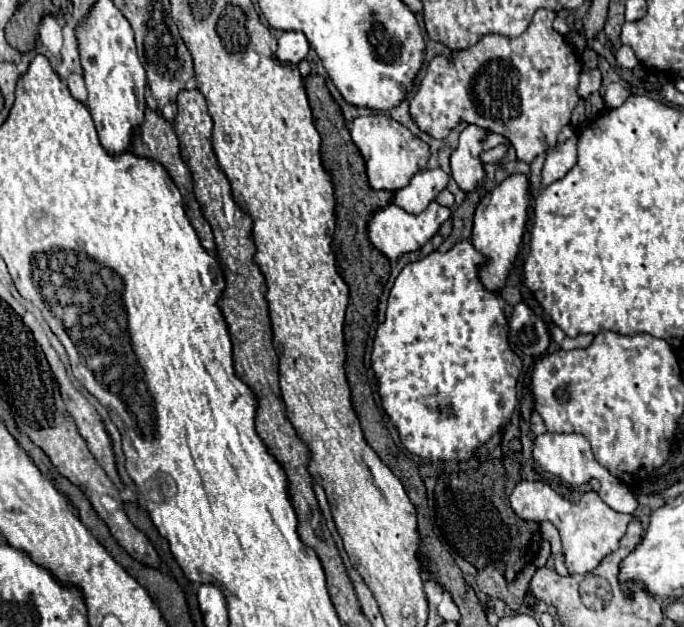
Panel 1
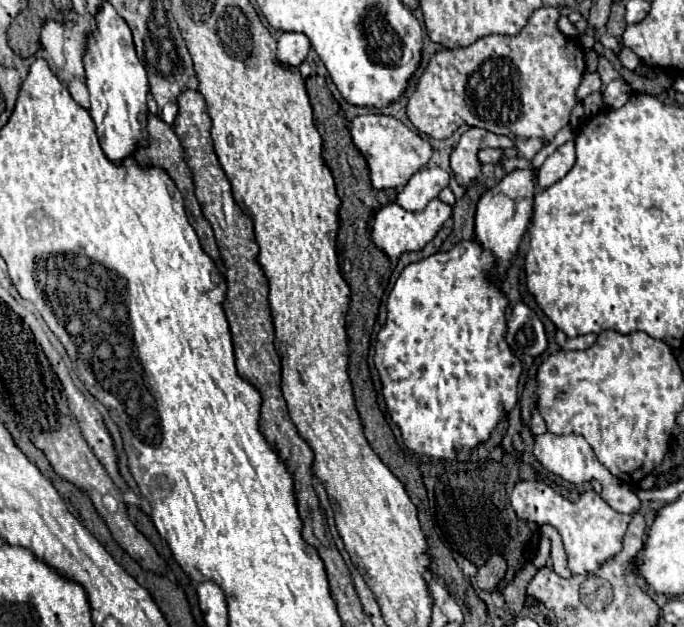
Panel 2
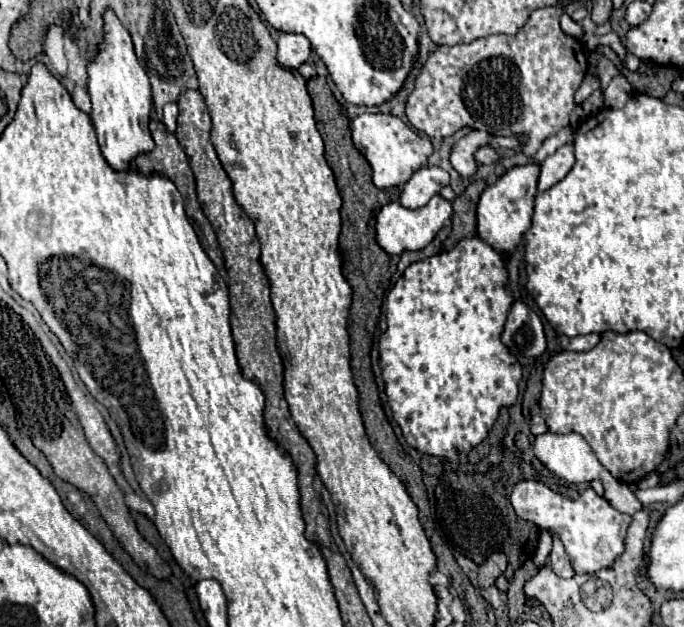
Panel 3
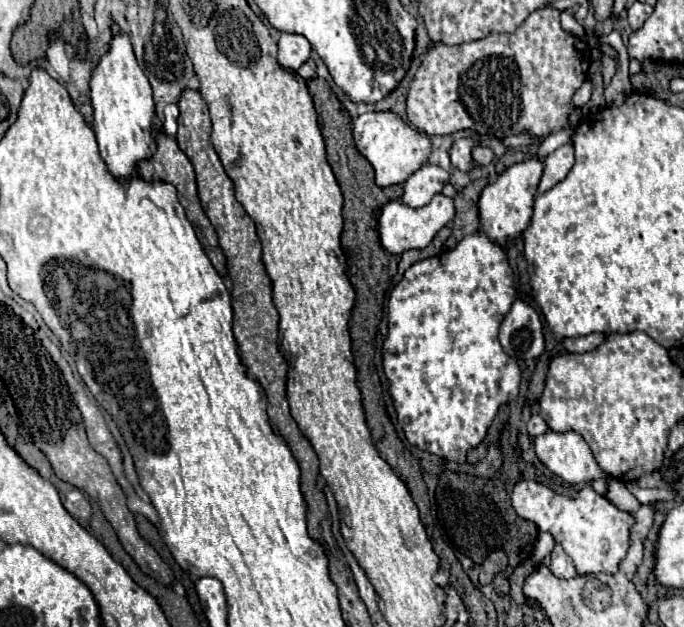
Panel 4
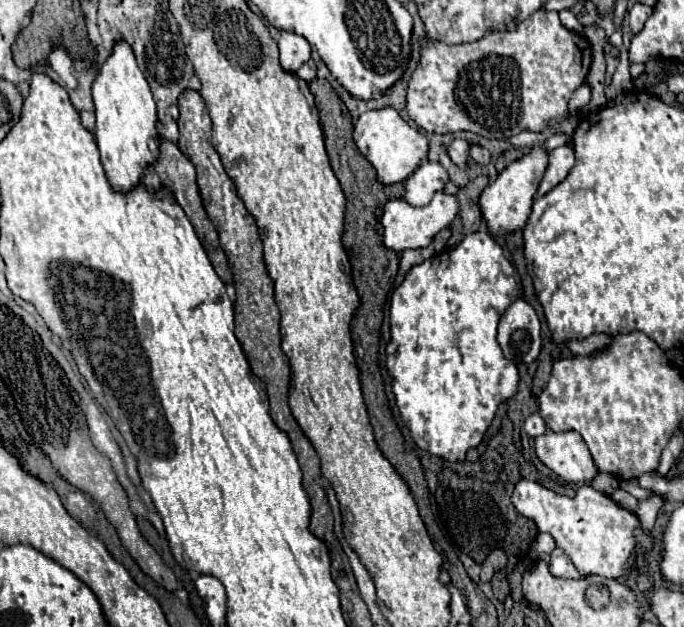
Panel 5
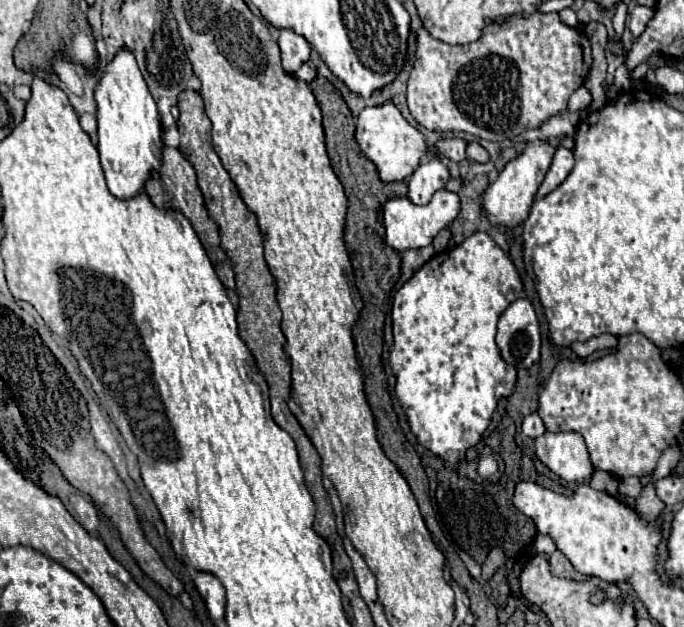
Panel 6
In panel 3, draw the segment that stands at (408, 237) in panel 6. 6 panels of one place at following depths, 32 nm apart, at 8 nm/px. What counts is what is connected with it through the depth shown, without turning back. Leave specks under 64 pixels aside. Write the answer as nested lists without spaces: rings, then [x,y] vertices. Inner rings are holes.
[[[434,196],[420,210],[408,210],[398,202],[390,202],[376,216],[376,242],[390,256],[400,256],[406,250],[422,250],[432,242],[432,238],[438,234],[444,222],[450,218],[452,218],[452,204],[440,196]]]

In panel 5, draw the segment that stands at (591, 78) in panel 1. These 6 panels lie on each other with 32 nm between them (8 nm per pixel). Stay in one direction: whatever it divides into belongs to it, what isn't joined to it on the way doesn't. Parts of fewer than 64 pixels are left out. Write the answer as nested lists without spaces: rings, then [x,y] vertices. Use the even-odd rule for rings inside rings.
[[[582,84],[570,98],[570,112],[576,112],[580,108],[584,108],[590,100],[590,86],[588,84]]]

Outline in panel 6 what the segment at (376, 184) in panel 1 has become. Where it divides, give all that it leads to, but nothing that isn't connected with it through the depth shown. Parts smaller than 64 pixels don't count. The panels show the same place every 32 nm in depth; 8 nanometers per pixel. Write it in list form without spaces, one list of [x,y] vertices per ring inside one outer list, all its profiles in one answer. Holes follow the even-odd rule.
[[[392,102],[360,112],[356,120],[356,142],[364,156],[378,168],[382,182],[406,180],[418,168],[420,158],[428,152],[424,136],[402,118],[400,110]]]

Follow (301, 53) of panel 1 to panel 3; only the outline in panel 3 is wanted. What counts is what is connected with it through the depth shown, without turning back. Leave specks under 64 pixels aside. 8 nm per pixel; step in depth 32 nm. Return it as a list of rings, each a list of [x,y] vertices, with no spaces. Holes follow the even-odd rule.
[[[282,34],[278,38],[278,62],[284,68],[298,68],[310,56],[310,42],[304,34]]]

